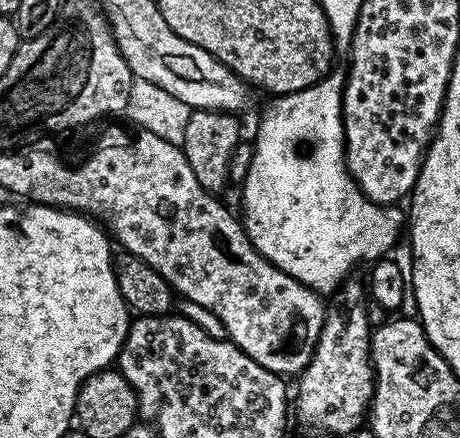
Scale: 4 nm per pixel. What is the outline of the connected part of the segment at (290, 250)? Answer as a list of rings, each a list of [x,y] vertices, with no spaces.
[[[332,72],[309,88],[276,97],[272,101],[275,103],[264,112],[259,122],[259,131],[253,137],[253,164],[249,164],[249,172],[241,183],[241,221],[255,251],[289,278],[305,284],[320,296],[334,294],[350,275],[347,273],[367,254],[368,207],[355,206],[364,201],[364,196],[347,171],[342,137],[307,138],[315,129],[323,134],[329,133],[331,121],[334,118],[336,121],[337,116],[342,115],[344,81],[342,73]]]

